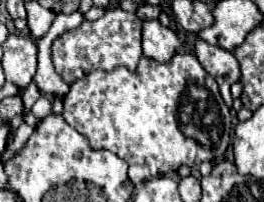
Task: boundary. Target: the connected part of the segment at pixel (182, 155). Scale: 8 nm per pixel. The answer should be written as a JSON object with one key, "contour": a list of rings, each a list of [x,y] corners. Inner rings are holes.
{"contour":[[[179,50],[167,64],[143,56],[137,72],[119,66],[111,72],[95,70],[87,74],[71,84],[63,100],[63,118],[71,128],[89,138],[93,150],[105,148],[123,158],[129,164],[129,178],[133,184],[141,184],[155,176],[167,176],[181,164],[199,166],[205,160],[215,162],[215,158],[223,158],[231,134],[231,112],[219,94],[217,82],[209,78],[199,60],[185,50]]]}

